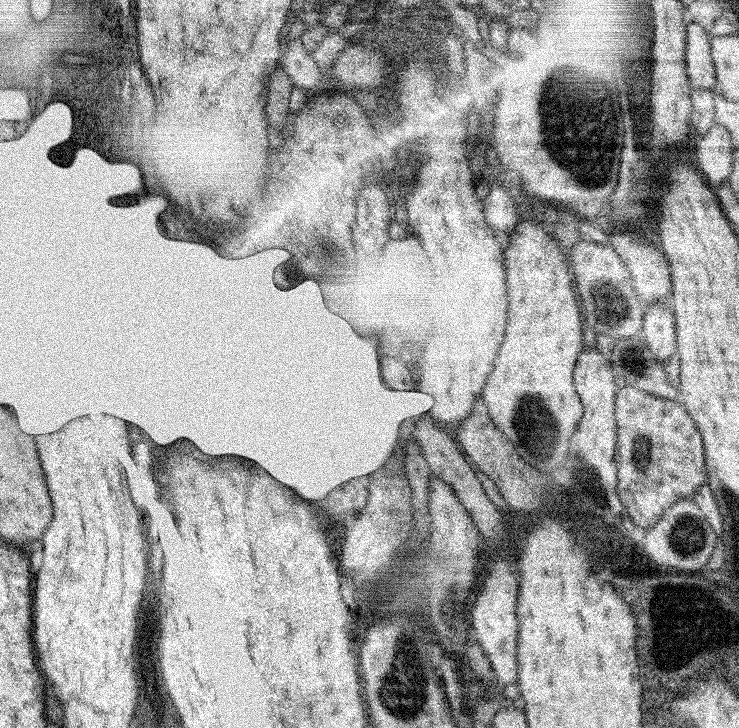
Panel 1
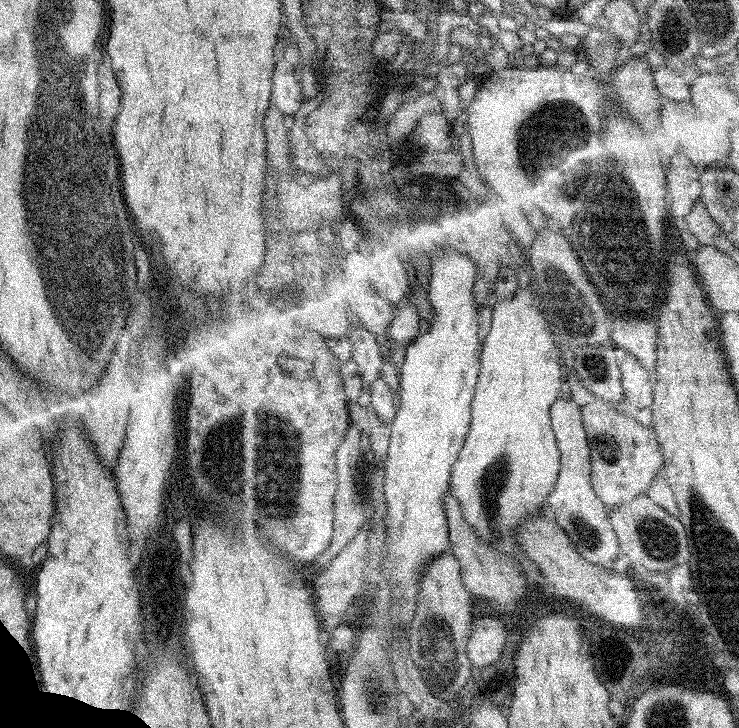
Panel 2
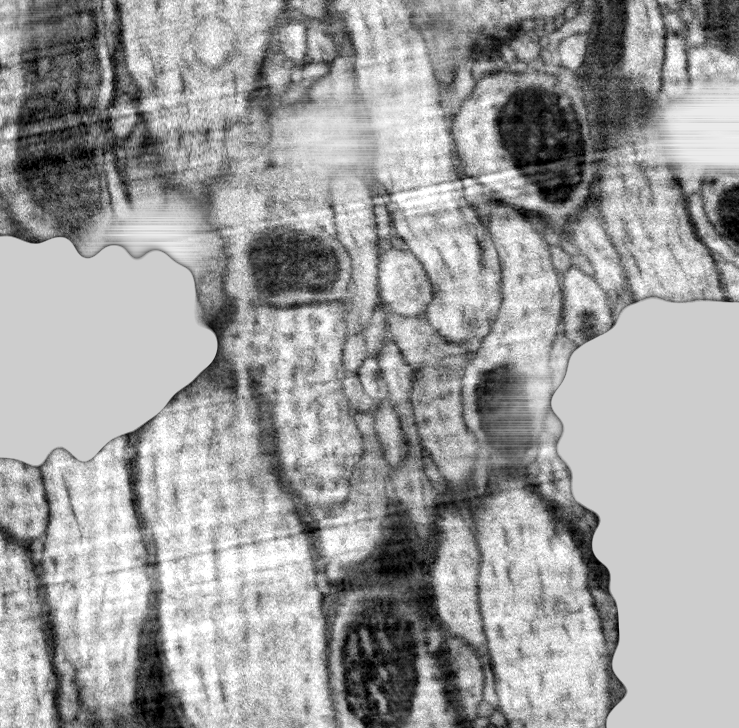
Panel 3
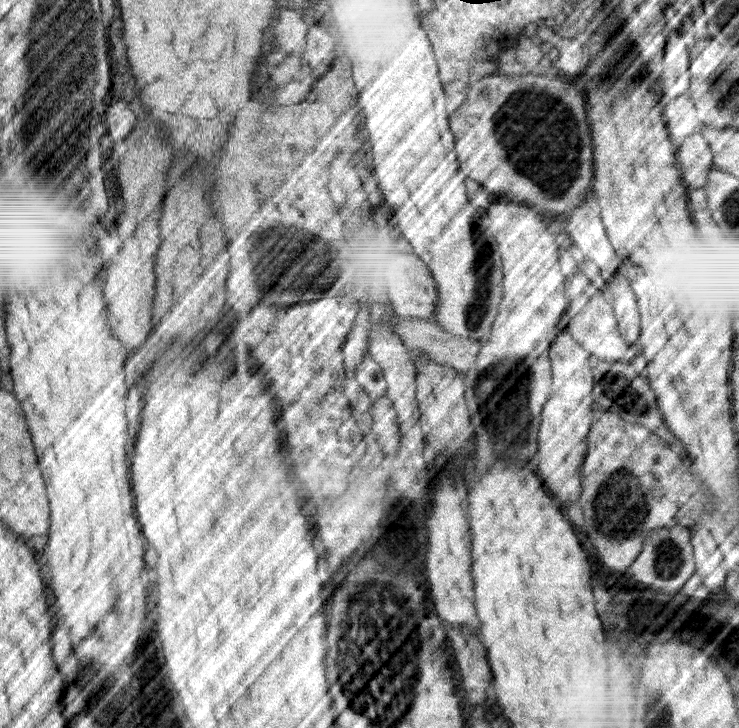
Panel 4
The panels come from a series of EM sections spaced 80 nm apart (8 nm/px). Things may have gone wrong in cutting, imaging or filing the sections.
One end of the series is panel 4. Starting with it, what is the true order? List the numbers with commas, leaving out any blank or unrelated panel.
4, 3, 1, 2

